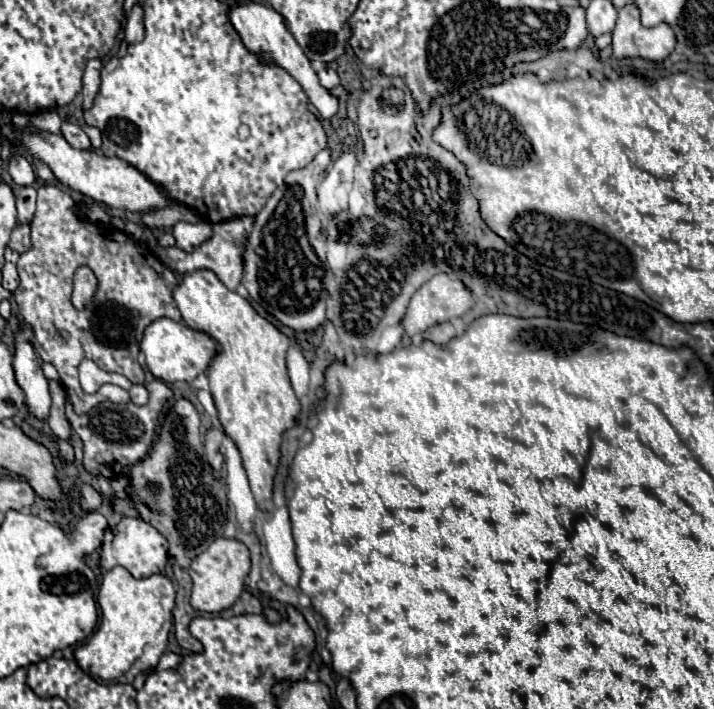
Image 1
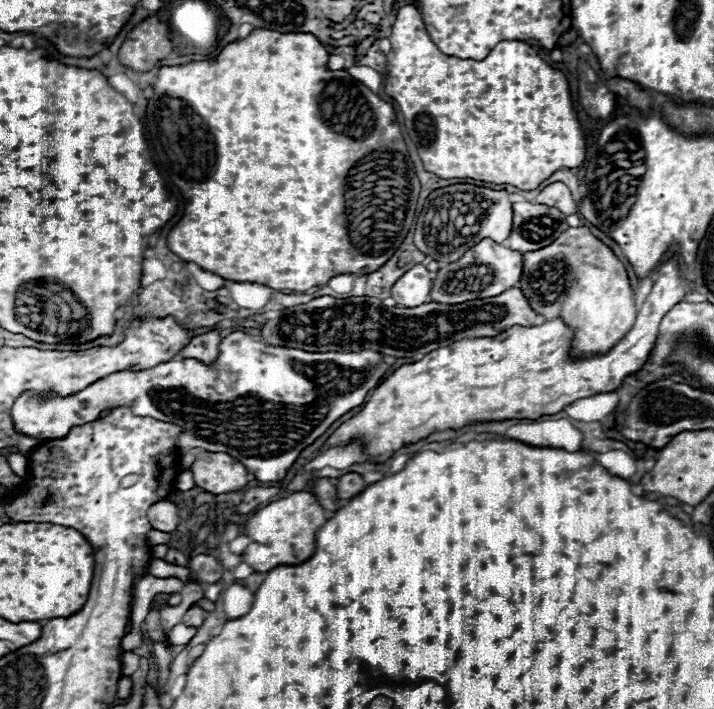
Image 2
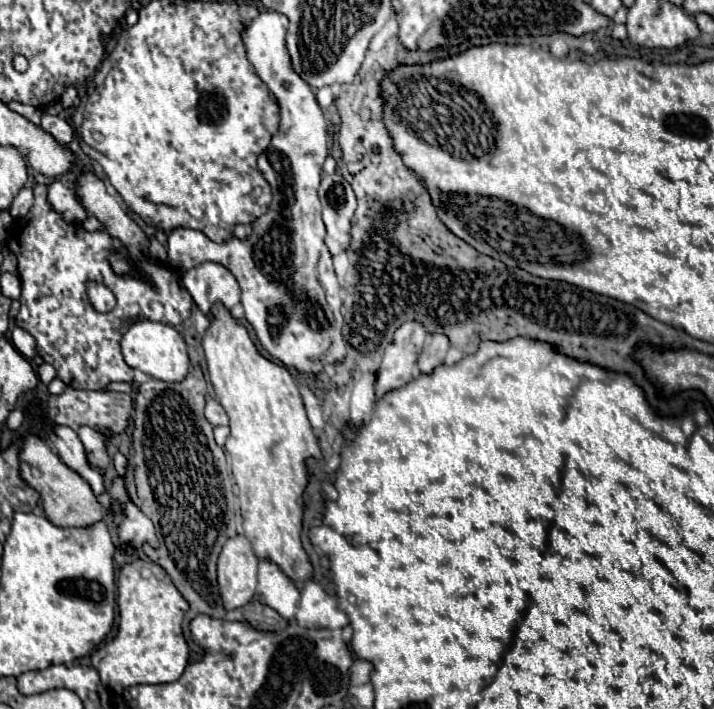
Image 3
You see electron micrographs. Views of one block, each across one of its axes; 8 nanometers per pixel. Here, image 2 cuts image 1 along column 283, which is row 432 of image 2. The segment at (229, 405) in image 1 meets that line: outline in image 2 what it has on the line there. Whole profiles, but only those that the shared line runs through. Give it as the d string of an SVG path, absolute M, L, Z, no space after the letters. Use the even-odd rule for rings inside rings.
M674 254L654 270L654 288L650 296L644 300L644 304L640 306L640 312L636 316L632 330L614 348L610 348L602 356L596 354L586 360L570 360L568 350L570 350L572 332L562 324L560 318L544 322L540 326L532 326L532 328L514 326L500 338L468 338L468 340L454 342L446 348L432 350L422 360L414 364L402 364L400 368L386 374L384 380L372 390L370 400L364 404L364 408L356 416L340 424L334 430L334 434L324 442L322 450L344 446L350 442L362 442L366 460L384 464L396 450L400 450L402 446L414 444L430 436L432 432L460 430L472 422L540 418L544 414L560 412L566 404L572 404L572 400L594 396L600 392L612 392L622 384L624 376L642 368L650 350L654 348L660 320L674 304L680 302L682 296L684 296L684 280L678 274L678 258Z

